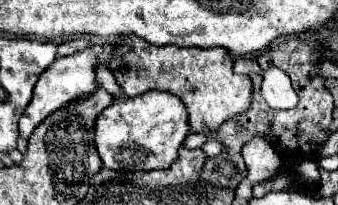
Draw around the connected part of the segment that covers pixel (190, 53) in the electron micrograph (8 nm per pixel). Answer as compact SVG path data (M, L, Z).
M126 35L116 43L114 59L120 59L122 63L120 69L114 69L114 77L126 97L138 97L152 89L180 97L186 105L188 123L194 133L200 133L204 127L214 133L224 121L250 109L252 81L248 75L234 73L234 59L222 47L154 47L140 37Z

